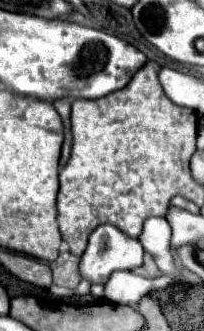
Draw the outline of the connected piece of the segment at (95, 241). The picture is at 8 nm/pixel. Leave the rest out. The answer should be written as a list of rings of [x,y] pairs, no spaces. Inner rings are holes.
[[[113,224],[95,228],[81,256],[79,272],[89,282],[105,284],[117,270],[135,270],[143,262],[143,248],[137,238],[129,238]]]

